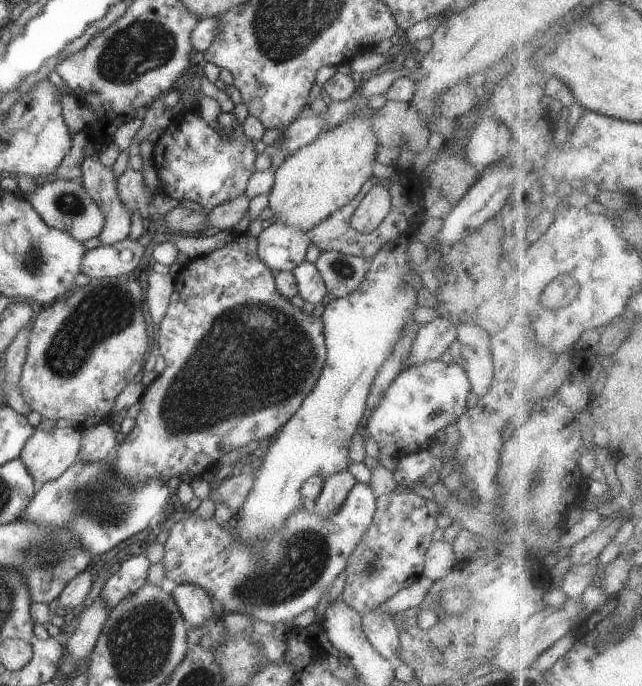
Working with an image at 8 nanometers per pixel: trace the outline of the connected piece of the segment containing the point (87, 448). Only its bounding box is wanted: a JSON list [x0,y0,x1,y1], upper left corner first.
[79,422,116,463]

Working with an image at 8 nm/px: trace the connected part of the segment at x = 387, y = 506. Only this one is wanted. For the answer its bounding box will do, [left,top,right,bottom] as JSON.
[341,490,438,615]

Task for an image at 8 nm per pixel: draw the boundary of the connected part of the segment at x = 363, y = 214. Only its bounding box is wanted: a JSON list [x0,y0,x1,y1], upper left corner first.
[351,185,391,233]

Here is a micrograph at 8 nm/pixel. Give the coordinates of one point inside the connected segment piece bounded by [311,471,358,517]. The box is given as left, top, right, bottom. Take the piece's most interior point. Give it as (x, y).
(334, 492)

